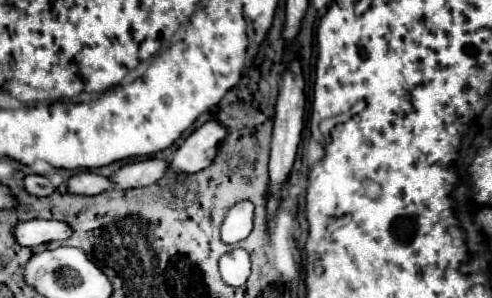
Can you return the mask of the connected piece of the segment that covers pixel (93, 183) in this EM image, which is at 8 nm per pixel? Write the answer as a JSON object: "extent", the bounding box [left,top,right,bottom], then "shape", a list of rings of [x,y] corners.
{"extent":[67,171,111,195],"shape":[[[91,171],[75,173],[73,177],[67,179],[67,191],[73,195],[97,195],[111,189],[111,183],[107,177],[95,175]]]}

